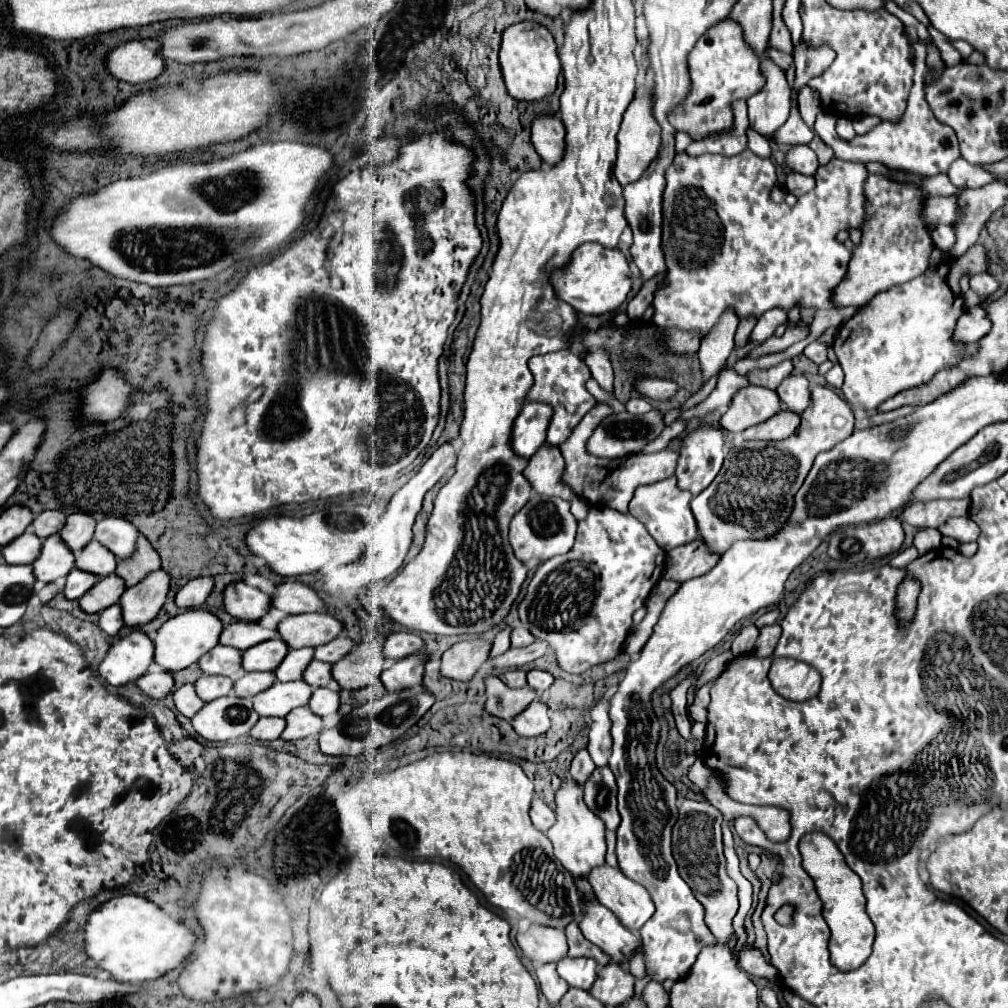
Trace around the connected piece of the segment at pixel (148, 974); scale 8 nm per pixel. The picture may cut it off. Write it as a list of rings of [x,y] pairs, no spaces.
[[[128,893],[102,903],[86,923],[86,953],[100,969],[110,971],[120,983],[138,985],[164,977],[182,965],[196,949],[196,933],[180,919],[164,913],[146,897]]]

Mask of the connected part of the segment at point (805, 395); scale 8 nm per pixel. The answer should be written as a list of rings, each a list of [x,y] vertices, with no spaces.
[[[790,375],[786,381],[782,381],[776,389],[780,401],[784,407],[788,407],[794,413],[802,413],[808,407],[810,401],[810,389],[804,375]]]

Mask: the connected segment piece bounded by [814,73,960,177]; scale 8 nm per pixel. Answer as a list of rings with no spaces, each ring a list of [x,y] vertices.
[[[922,73],[914,75],[914,85],[908,97],[908,107],[898,123],[892,121],[882,121],[876,125],[870,133],[866,135],[856,135],[852,141],[844,141],[836,132],[835,124],[838,117],[825,111],[820,112],[815,120],[814,129],[818,137],[833,149],[838,159],[851,162],[880,161],[892,169],[904,169],[916,175],[936,175],[936,173],[946,173],[952,161],[960,157],[958,149],[958,139],[954,129],[948,125],[940,123],[930,105],[924,99],[924,77]]]

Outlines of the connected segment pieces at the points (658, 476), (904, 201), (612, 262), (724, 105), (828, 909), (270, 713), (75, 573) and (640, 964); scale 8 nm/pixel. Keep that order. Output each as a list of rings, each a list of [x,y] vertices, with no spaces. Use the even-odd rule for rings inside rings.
[[[596,403],[586,415],[584,419],[576,425],[574,433],[570,435],[568,441],[564,441],[560,445],[562,457],[566,461],[564,473],[562,473],[562,483],[568,485],[580,499],[588,501],[590,505],[606,505],[610,509],[628,511],[628,503],[636,491],[636,487],[640,485],[648,485],[648,483],[656,483],[668,477],[674,477],[676,471],[676,463],[678,463],[678,451],[672,449],[662,449],[658,453],[634,453],[634,455],[626,455],[626,457],[616,457],[616,459],[608,459],[608,457],[596,457],[592,453],[588,453],[586,443],[592,437],[594,429],[614,413],[614,409],[608,403]]]
[[[870,173],[864,185],[866,213],[862,223],[862,241],[854,249],[848,273],[842,285],[834,289],[836,307],[860,307],[866,305],[876,293],[888,291],[888,287],[902,285],[914,277],[920,277],[930,263],[934,241],[930,237],[930,225],[922,217],[924,195],[914,183],[898,183],[880,173]]]
[[[584,243],[572,253],[572,261],[566,271],[552,273],[552,285],[560,299],[570,303],[578,313],[604,315],[614,313],[628,297],[634,283],[634,273],[622,249],[606,249],[600,243]]]
[[[730,17],[716,23],[698,39],[688,55],[688,69],[692,79],[690,97],[686,97],[682,107],[670,115],[670,123],[676,127],[676,131],[690,133],[692,139],[706,137],[706,133],[724,129],[726,125],[730,125],[732,119],[730,103],[738,97],[752,97],[766,83],[760,63],[762,57],[756,55],[754,49],[746,43],[740,23],[736,23],[734,19],[730,21]]]
[[[824,833],[804,835],[800,841],[800,853],[806,873],[816,883],[816,891],[824,903],[824,919],[832,931],[830,961],[840,971],[854,971],[870,957],[874,941],[874,925],[864,911],[866,899],[862,895],[860,877],[852,873],[834,841],[830,841],[830,837],[826,837]]]
[[[292,681],[274,685],[254,697],[254,711],[260,717],[286,717],[294,707],[308,705],[312,695],[312,687],[306,681]]]
[[[72,569],[66,577],[66,589],[64,589],[64,595],[68,599],[80,599],[82,593],[86,593],[92,585],[96,585],[98,577],[94,573],[86,573],[86,571],[80,571],[80,569]]]
[[[638,949],[638,953],[634,955],[634,959],[630,961],[630,973],[636,977],[636,979],[642,979],[646,973],[644,973],[644,961],[642,961],[642,953],[640,953],[640,949]]]

